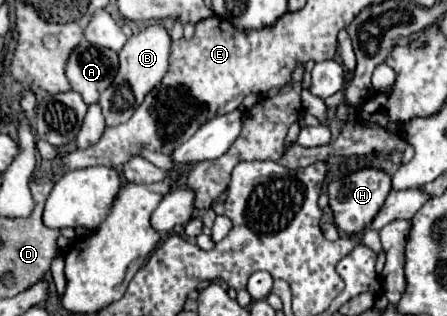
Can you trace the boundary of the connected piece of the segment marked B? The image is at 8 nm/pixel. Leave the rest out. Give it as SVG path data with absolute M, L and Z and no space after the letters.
M152 24L146 30L132 34L132 38L128 38L124 50L120 50L120 54L118 54L120 70L118 70L112 86L108 86L108 90L104 90L98 100L102 114L106 118L106 126L118 126L118 124L128 122L132 118L132 114L138 110L138 106L144 100L144 96L148 94L148 90L152 90L160 82L160 78L168 70L170 42L172 40L170 40L166 28L160 24Z

